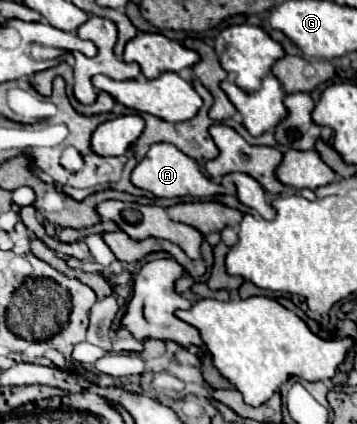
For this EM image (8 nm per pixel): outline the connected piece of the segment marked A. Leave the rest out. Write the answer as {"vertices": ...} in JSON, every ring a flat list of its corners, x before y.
{"vertices":[[156,143,150,147,150,151,146,153,146,157,136,165,136,169,132,171,132,183,140,189,146,189,150,193,154,193,156,197,208,197,208,195,218,195,224,193,222,185,216,185,212,179,208,179,198,163,184,155,178,147,174,147,172,143]]}

